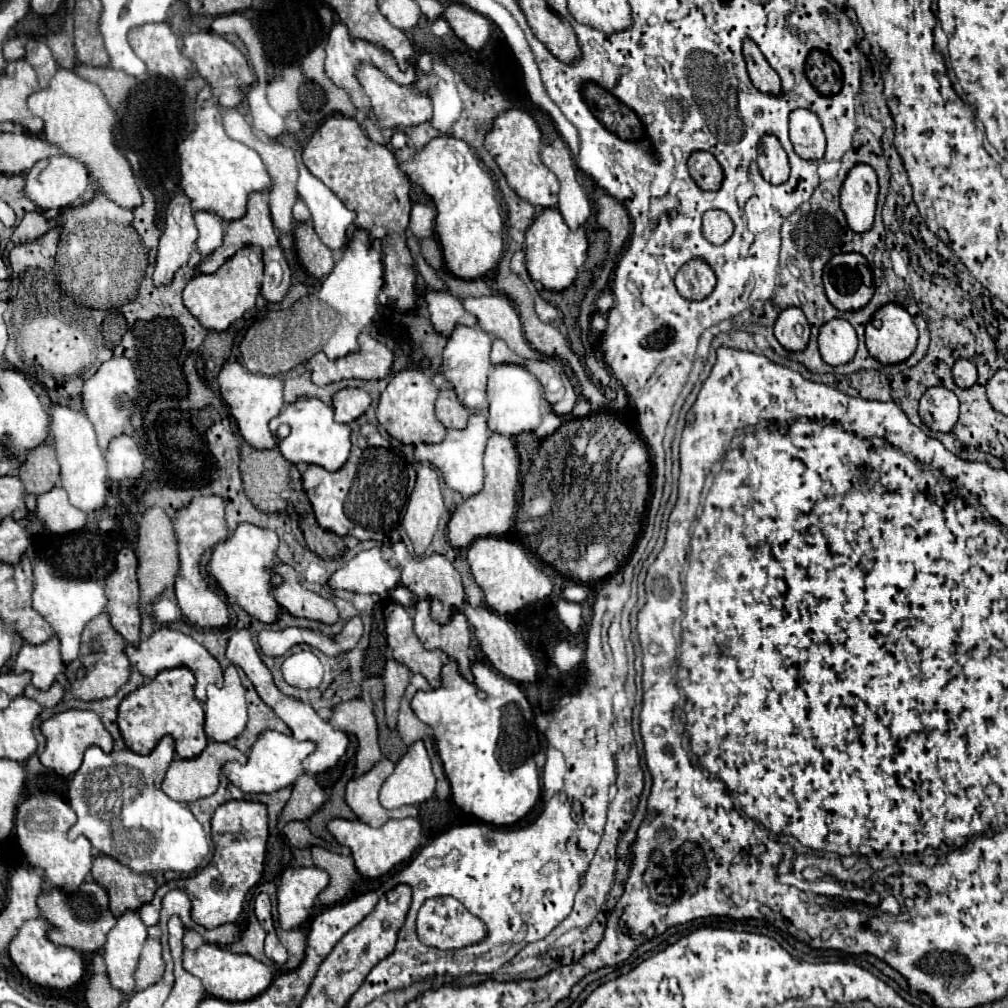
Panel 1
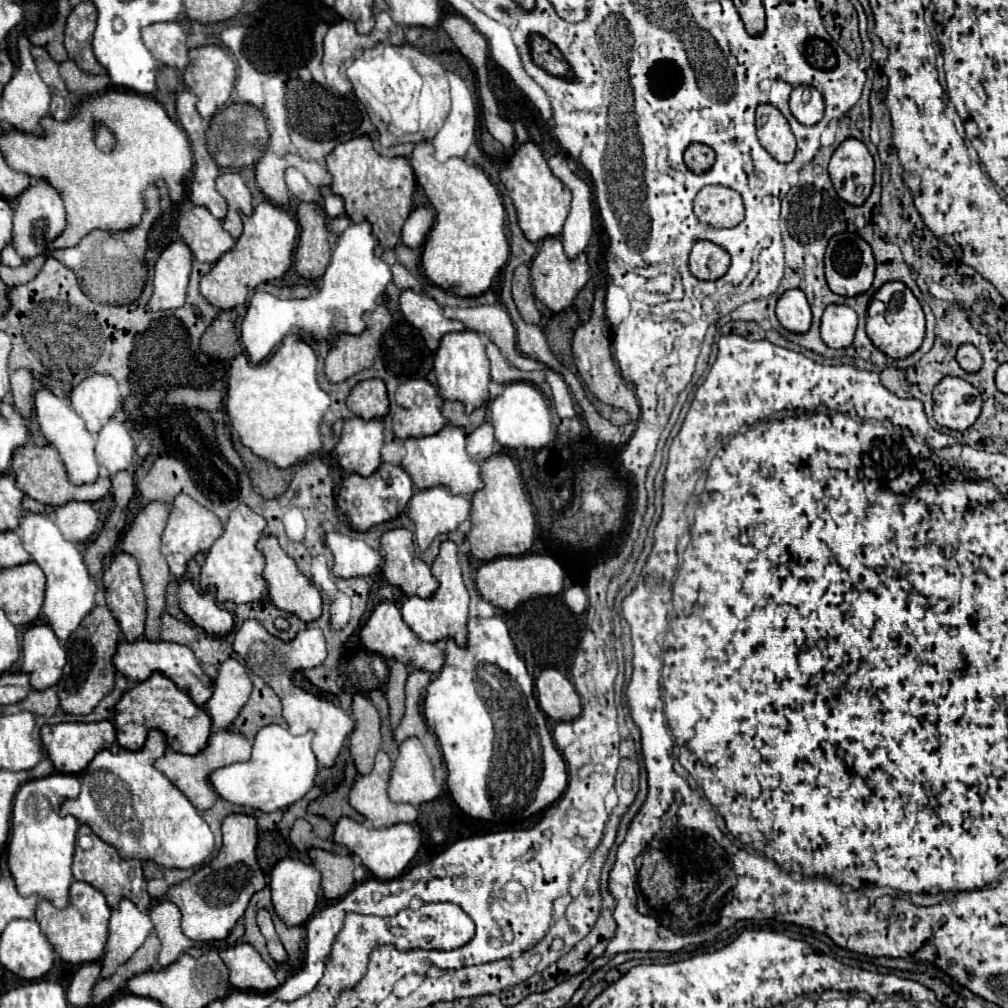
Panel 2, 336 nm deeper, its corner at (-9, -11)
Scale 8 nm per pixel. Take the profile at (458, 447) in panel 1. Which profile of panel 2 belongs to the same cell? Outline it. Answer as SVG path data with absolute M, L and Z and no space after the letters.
M444 425L438 433L428 437L410 437L404 441L406 455L402 459L402 469L410 475L416 489L430 489L436 485L448 487L456 495L472 495L480 489L480 467L466 453L466 433L462 427Z

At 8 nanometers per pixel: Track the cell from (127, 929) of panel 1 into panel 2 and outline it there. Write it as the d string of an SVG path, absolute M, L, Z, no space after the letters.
M122 899L110 915L106 953L102 959L102 977L110 977L118 969L118 965L128 961L152 933L152 929L154 925L148 913L140 911L132 901Z

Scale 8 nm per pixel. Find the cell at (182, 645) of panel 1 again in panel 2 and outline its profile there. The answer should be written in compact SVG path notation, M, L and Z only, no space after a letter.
M144 639L134 641L134 643L120 641L116 647L116 655L112 657L112 665L116 667L118 673L122 673L124 677L128 677L132 681L144 681L150 677L150 673L158 671L158 673L166 675L168 679L172 679L176 683L176 687L186 691L198 707L202 707L212 695L212 679L208 679L204 675L200 661L184 645L176 645L176 643L168 643L168 641L144 641Z

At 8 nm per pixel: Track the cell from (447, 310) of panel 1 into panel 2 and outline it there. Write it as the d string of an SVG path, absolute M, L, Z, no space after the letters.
M402 291L398 307L404 315L404 319L420 331L426 347L430 351L438 349L438 341L442 335L450 331L464 331L466 327L460 321L446 319L442 313L442 307L426 293L414 293L414 291Z

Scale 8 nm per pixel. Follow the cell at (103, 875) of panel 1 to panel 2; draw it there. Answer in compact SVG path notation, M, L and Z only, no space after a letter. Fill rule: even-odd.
M80 825L80 827L78 827L78 835L82 835L82 833L86 833L86 835L92 837L94 849L92 849L92 851L82 851L82 849L76 845L76 849L74 849L74 861L72 861L74 879L84 881L84 883L90 883L90 885L96 887L98 891L102 891L104 897L106 897L106 901L108 901L108 905L110 905L112 909L120 903L120 899L126 897L126 899L130 899L140 911L148 911L150 905L152 905L152 899L150 899L148 893L146 893L146 881L144 881L144 875L142 875L142 861L138 861L138 859L122 859L122 857L118 855L118 849L112 847L112 845L108 845L108 843L104 843L98 835L94 835L88 825ZM132 867L136 869L136 875L134 875L134 877L130 875L130 869L132 869Z

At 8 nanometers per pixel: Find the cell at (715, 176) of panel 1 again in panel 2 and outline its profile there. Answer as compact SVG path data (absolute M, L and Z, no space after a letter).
M692 143L684 151L684 163L694 173L704 173L714 165L714 151L708 145Z

